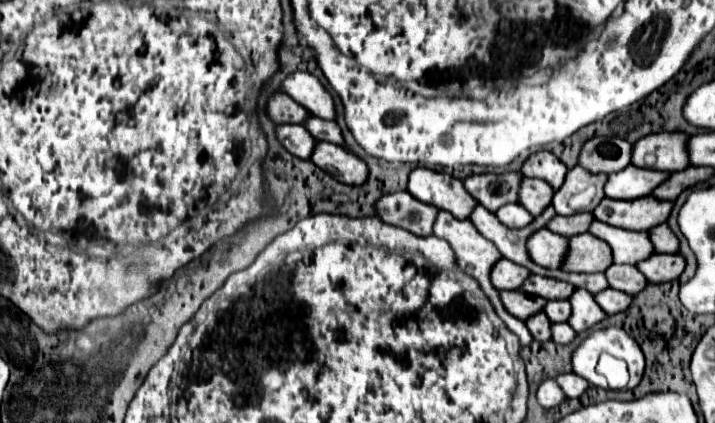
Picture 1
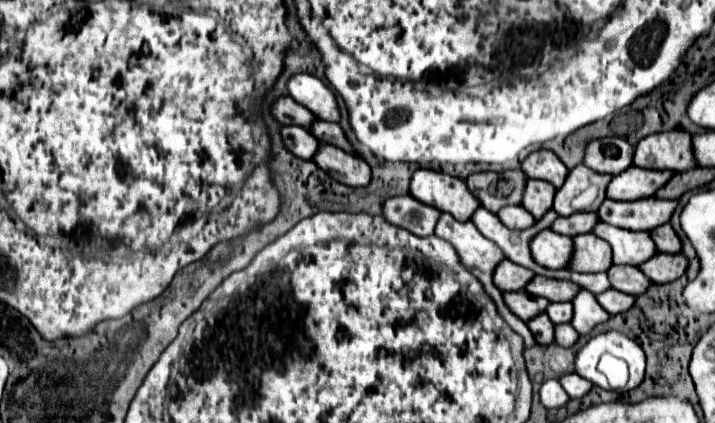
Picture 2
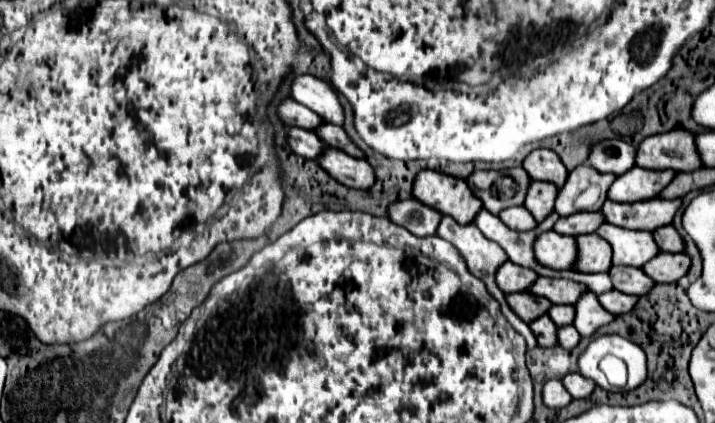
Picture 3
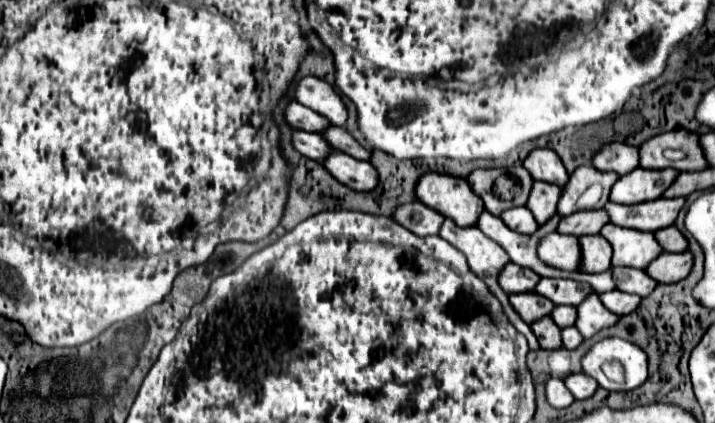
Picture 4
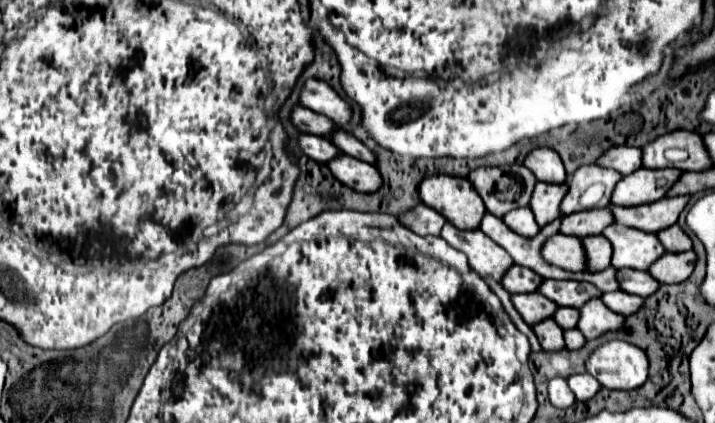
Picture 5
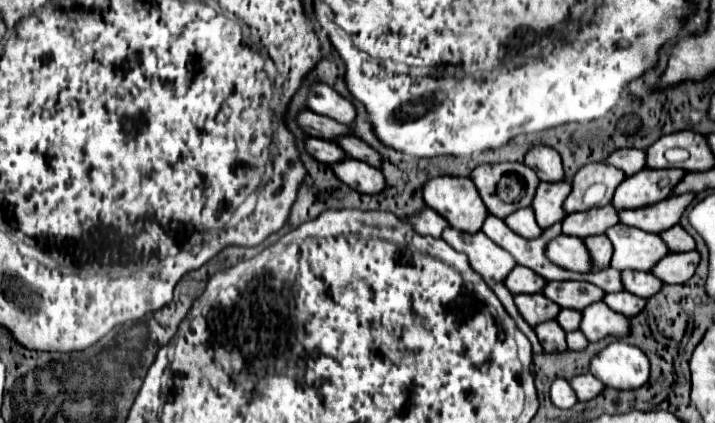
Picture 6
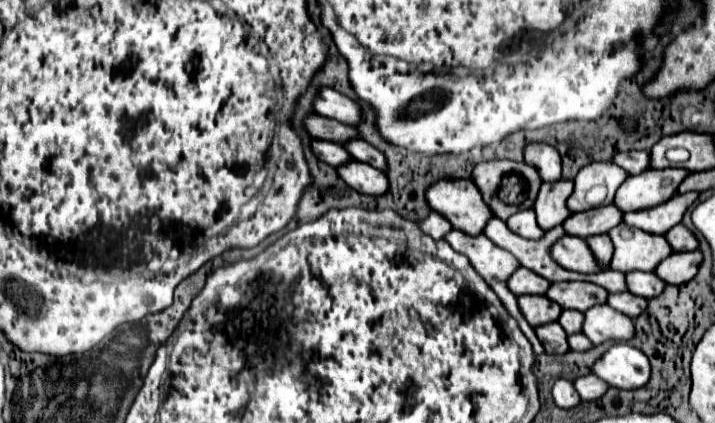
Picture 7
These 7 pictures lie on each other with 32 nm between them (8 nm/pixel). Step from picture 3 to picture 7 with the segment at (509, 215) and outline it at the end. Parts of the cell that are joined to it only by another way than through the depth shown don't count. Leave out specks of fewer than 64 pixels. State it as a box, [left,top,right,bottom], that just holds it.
[508,210,544,240]

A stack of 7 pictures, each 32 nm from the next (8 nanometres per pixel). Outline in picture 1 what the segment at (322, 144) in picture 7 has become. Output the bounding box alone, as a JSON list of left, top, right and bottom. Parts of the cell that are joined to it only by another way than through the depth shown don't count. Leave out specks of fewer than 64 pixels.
[276,124,316,158]

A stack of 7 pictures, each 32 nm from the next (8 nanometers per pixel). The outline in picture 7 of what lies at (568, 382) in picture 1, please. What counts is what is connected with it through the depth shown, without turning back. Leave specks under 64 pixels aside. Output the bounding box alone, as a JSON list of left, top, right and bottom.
[574,374,610,400]

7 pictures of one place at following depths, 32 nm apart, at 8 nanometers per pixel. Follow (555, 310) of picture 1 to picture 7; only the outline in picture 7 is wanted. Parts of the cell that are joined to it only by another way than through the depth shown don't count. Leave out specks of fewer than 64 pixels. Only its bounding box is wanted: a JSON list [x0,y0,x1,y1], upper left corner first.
[558,310,584,334]

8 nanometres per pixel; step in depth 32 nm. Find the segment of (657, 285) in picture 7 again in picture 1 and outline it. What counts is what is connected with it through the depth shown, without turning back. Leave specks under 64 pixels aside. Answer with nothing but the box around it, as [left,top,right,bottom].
[606,264,648,296]

